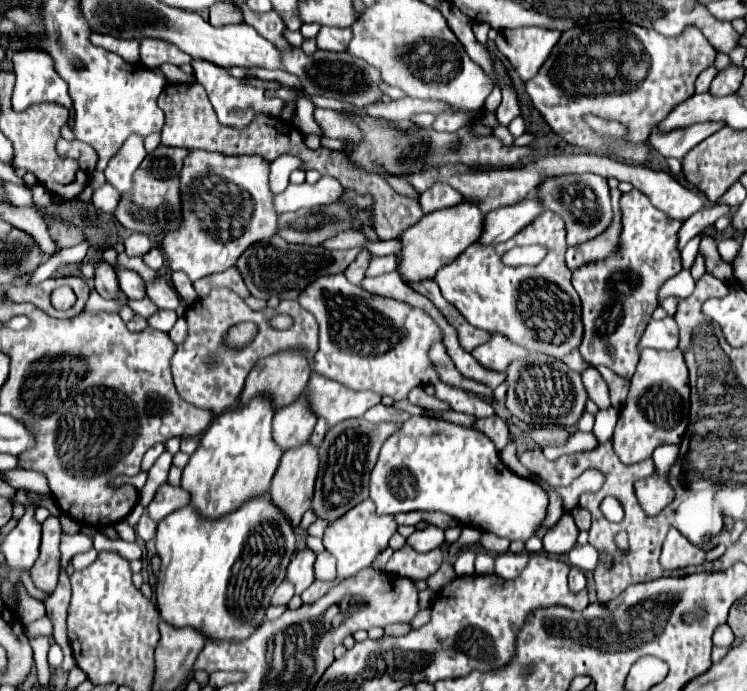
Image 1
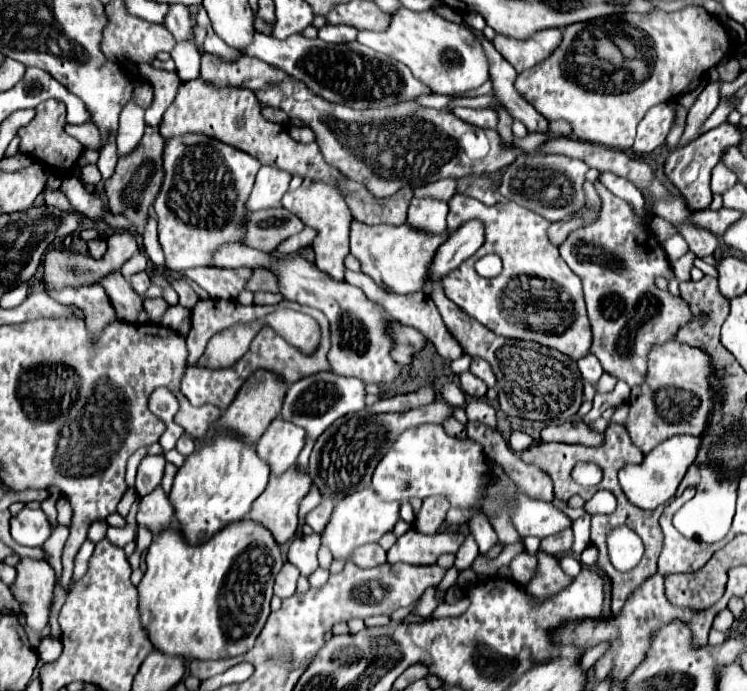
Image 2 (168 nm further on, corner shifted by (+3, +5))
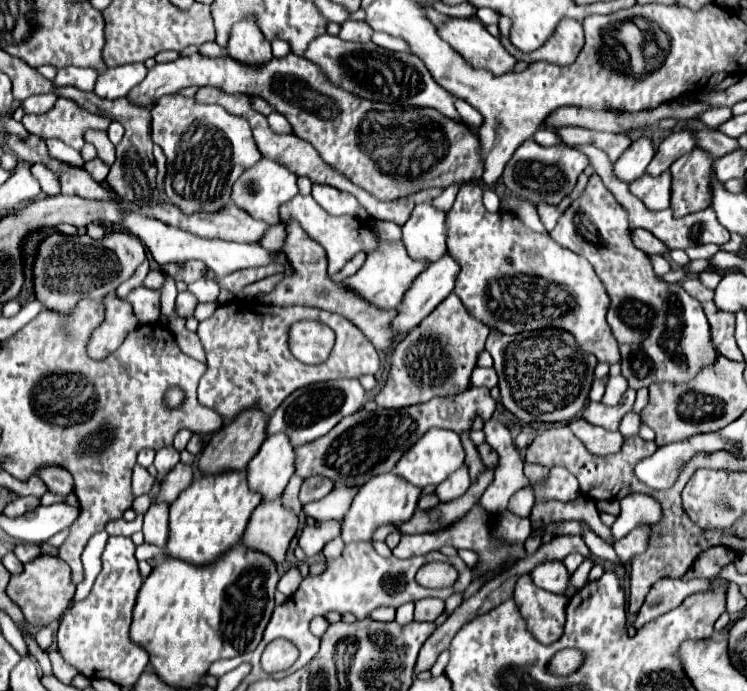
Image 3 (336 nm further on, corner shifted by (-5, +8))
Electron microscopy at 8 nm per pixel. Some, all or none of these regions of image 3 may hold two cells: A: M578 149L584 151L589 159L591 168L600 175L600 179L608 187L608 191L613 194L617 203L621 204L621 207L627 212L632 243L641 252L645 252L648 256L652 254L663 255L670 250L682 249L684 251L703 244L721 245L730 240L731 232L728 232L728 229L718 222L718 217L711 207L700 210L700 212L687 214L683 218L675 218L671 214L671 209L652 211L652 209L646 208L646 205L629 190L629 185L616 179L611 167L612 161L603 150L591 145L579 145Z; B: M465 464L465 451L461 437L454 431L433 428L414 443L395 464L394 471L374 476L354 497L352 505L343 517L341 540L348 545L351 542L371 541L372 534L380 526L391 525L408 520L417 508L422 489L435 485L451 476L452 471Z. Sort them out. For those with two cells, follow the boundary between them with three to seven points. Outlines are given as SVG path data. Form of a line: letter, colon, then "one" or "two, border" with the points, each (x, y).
A: two, border (631, 231), (636, 228), (647, 229), (669, 250)
B: two, border (392, 471), (407, 479), (422, 488)

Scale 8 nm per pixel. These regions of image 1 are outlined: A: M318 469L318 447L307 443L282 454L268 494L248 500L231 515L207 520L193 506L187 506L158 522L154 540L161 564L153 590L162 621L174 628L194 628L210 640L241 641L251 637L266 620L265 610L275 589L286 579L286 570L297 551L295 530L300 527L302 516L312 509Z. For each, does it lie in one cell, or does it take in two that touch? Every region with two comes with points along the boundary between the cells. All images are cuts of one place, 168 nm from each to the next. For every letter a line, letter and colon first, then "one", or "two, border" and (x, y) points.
A: two, border (268, 494), (270, 502), (289, 521), (290, 526), (294, 530)

